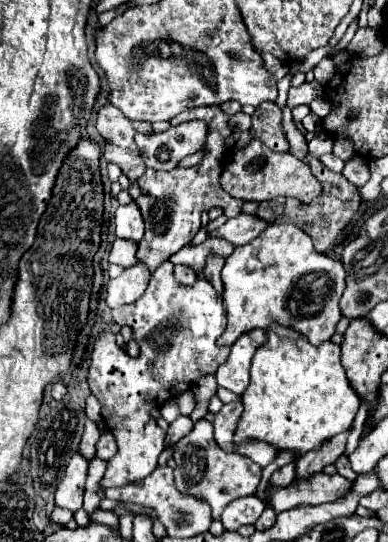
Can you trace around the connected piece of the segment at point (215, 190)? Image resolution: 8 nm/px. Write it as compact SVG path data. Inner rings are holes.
M218 105L210 107L198 107L198 109L188 109L180 113L172 125L192 121L192 119L202 119L208 123L210 133L206 139L206 149L204 149L204 159L200 165L182 169L182 171L155 171L146 169L144 175L138 179L140 185L140 197L136 199L136 205L144 217L146 223L146 233L142 241L138 243L138 261L146 263L148 269L156 269L160 263L164 263L174 251L180 251L184 245L190 243L190 239L198 233L200 229L200 215L202 211L210 211L212 207L220 207L226 217L236 217L240 213L240 207L244 201L232 199L222 187L220 187L220 173L226 163L226 145L224 139L230 137L230 125L228 125L228 115L222 113Z

